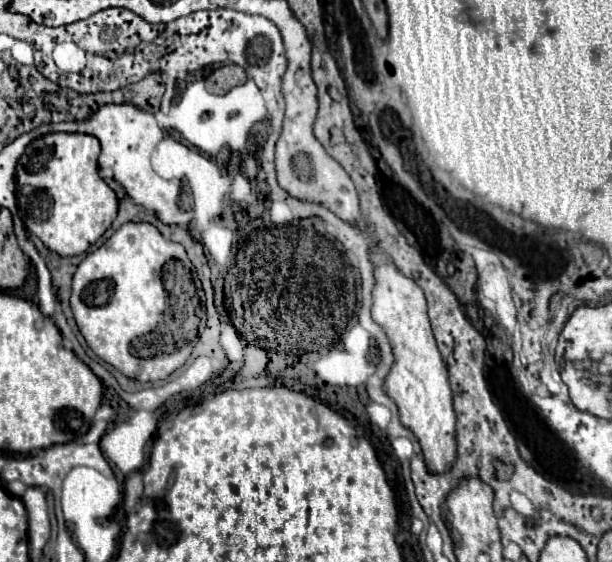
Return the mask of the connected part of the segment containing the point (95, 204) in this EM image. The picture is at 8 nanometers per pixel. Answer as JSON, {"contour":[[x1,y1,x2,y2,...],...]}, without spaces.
{"contour":[[51,133,37,141,33,141,19,165,17,165,17,205,23,213,25,227,37,235,47,249,59,253,61,257,75,257,85,253,113,223,117,217,117,197,113,189,99,177,97,169,97,157,99,157,101,145,91,135,81,133]]}

